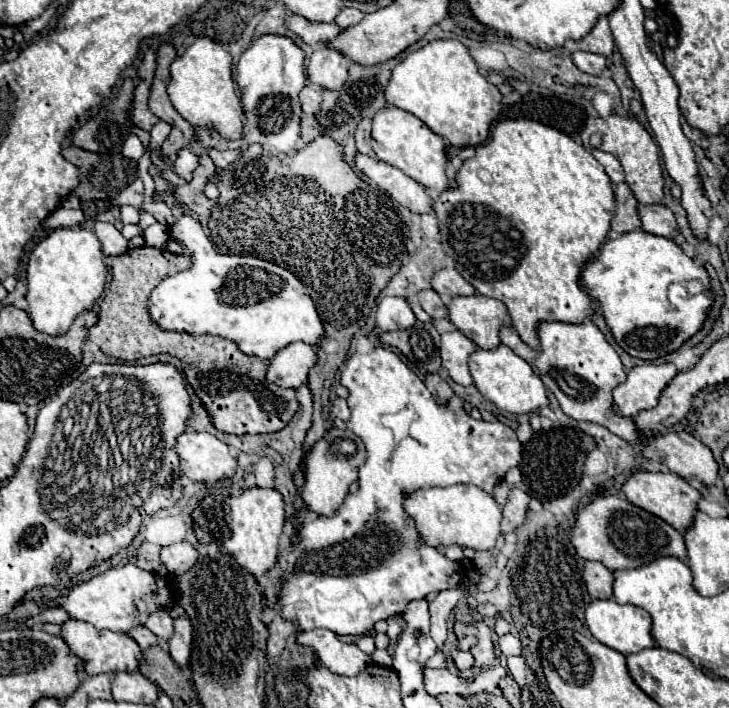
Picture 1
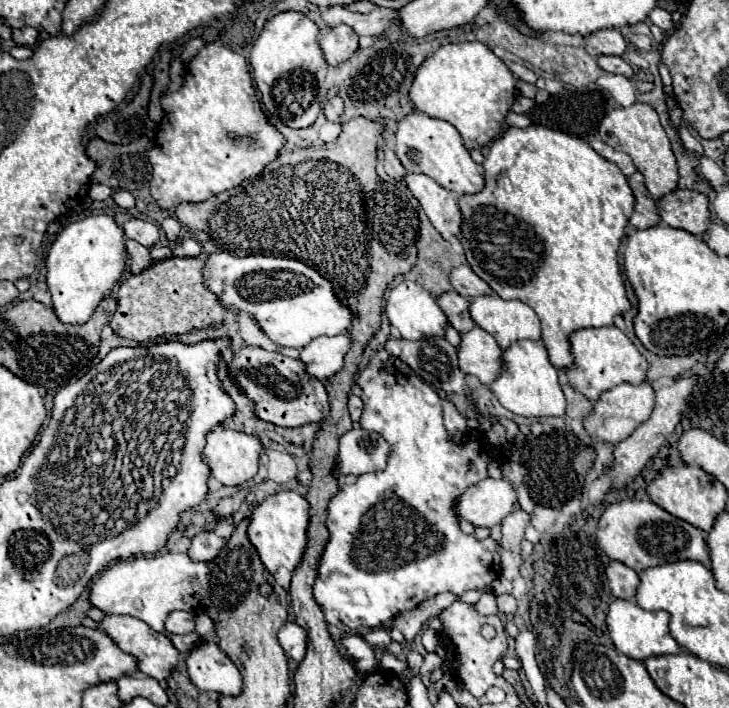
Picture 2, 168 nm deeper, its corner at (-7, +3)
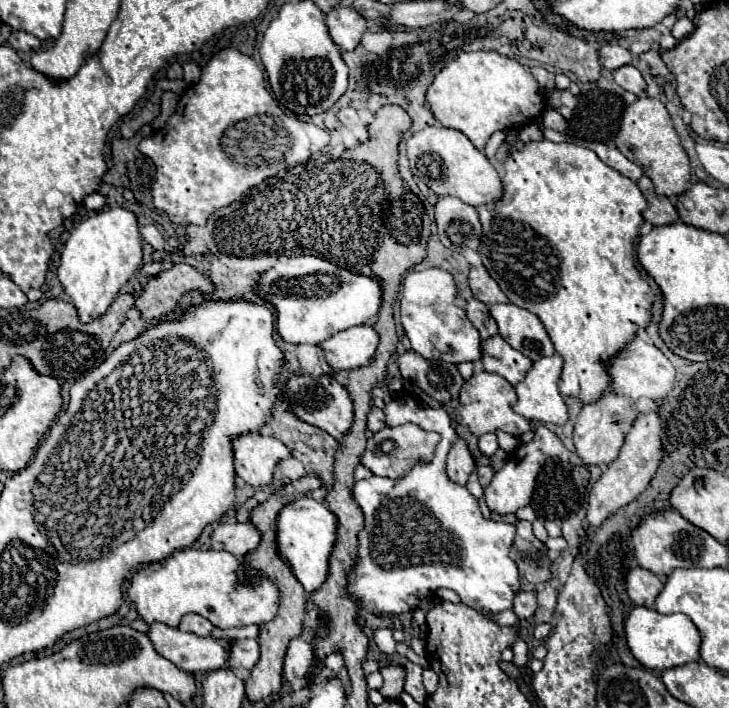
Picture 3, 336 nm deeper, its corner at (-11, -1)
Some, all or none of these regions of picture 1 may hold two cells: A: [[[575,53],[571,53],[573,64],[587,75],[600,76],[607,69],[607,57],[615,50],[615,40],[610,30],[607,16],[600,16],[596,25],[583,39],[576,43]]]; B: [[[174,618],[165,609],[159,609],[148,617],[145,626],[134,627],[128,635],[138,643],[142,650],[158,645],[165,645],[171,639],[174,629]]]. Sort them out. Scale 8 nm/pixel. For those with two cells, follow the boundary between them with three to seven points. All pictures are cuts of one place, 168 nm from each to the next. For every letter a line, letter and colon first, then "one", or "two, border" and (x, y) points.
A: two, border (579, 51), (596, 52), (606, 57)
B: two, border (144, 626), (154, 634), (164, 643)

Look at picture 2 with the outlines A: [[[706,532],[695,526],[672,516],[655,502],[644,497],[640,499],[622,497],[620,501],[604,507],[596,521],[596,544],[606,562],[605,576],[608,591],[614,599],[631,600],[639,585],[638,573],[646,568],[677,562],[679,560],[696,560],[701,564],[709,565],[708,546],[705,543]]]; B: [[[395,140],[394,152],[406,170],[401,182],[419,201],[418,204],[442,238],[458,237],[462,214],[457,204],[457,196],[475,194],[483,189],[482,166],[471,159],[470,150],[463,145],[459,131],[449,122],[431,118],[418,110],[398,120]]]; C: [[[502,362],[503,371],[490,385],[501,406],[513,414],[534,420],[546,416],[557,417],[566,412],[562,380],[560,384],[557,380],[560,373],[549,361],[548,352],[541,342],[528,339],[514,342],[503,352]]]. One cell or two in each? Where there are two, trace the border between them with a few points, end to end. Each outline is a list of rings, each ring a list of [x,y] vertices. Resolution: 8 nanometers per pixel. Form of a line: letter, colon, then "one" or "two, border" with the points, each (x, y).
A: two, border (607, 560), (615, 559), (621, 561), (637, 573)
B: two, border (406, 172), (422, 172), (446, 189), (452, 191), (456, 196)
C: one

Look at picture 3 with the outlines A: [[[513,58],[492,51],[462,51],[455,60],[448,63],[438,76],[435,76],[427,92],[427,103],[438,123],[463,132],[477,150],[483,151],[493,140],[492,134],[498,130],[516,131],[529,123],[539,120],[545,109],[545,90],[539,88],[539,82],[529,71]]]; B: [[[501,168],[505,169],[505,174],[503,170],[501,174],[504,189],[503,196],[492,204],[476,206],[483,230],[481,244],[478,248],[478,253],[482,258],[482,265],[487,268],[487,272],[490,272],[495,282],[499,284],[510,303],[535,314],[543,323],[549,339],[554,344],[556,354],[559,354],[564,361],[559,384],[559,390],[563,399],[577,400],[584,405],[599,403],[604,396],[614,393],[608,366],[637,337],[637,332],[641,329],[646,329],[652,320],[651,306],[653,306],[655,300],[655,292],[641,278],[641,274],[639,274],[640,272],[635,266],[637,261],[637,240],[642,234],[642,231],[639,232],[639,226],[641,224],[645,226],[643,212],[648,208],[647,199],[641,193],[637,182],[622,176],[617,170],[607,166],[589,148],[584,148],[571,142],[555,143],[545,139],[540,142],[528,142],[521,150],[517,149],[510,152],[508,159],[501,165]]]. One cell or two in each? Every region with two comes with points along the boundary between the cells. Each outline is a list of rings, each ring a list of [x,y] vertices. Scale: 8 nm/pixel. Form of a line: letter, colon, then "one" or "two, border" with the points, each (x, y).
A: one
B: one

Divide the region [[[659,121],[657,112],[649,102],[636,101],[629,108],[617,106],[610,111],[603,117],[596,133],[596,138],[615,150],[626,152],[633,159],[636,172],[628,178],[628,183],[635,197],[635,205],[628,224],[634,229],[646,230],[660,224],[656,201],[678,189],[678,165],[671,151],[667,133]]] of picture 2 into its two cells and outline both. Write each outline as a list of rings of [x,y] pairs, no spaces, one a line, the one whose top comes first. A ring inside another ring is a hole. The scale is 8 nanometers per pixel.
[[[636,101],[629,108],[617,106],[610,111],[603,117],[596,133],[596,138],[601,139],[605,144],[631,156],[636,171],[644,176],[647,191],[656,201],[678,189],[679,181],[678,165],[671,151],[667,133],[659,121],[657,112],[649,102]]]
[[[636,171],[628,178],[628,183],[635,197],[633,213],[629,217],[628,224],[640,230],[660,224],[657,203],[645,187],[644,176]]]

